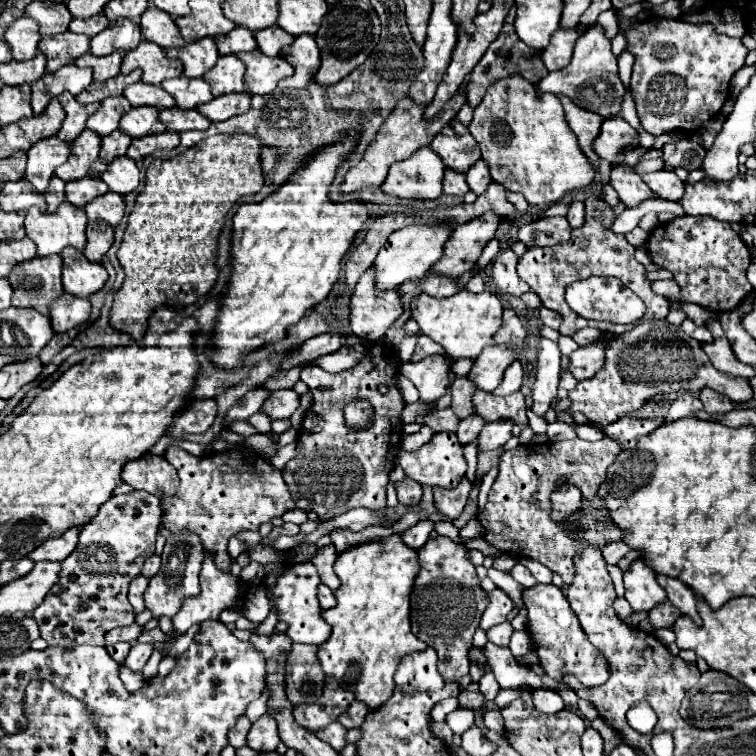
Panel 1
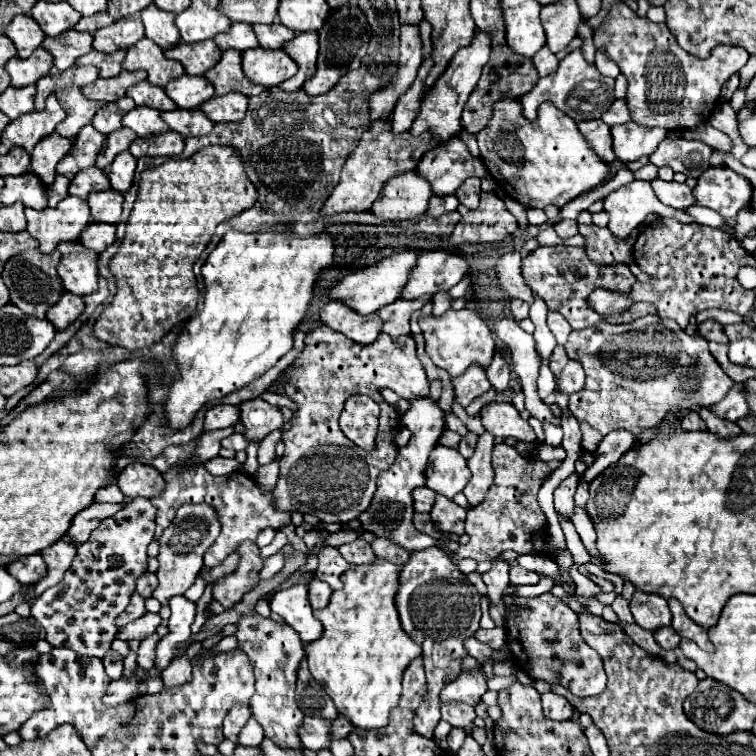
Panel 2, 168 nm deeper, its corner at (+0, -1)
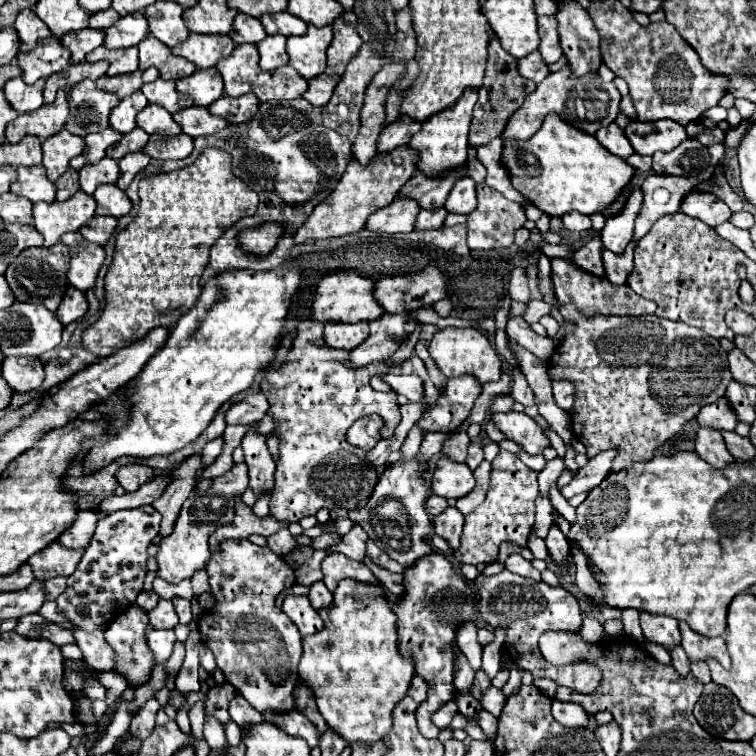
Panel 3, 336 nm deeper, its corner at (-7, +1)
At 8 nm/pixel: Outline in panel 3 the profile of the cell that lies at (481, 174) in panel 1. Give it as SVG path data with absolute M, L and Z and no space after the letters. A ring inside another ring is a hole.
M463 177L455 183L455 187L449 193L447 199L447 209L449 213L465 213L469 215L477 207L477 191L475 191L475 181L471 177Z

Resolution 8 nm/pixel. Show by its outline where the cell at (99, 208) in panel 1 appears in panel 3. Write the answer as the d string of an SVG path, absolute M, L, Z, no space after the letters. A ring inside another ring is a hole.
M99 185L93 197L97 201L97 215L123 217L133 209L131 199L117 185Z

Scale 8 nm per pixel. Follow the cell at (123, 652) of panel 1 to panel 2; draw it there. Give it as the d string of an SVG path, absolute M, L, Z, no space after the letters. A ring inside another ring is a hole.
M110 649L103 659L105 671L111 681L118 680L122 676L123 672L123 659L118 655L117 652Z

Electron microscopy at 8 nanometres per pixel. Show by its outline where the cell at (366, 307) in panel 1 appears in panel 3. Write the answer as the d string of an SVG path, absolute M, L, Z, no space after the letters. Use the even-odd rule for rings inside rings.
M329 321L325 325L325 339L329 347L337 349L355 349L359 343L363 343L369 335L369 323L359 321L359 323L335 323Z

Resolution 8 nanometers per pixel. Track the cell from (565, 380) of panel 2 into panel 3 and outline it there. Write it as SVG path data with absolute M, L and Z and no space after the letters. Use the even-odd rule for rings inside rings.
M569 379L553 381L553 397L561 409L569 411L573 407L573 399L575 399L575 383Z

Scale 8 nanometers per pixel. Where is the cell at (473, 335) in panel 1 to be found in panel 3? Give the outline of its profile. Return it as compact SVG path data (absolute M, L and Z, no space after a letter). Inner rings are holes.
M445 327L439 329L429 345L429 353L435 359L437 367L447 375L447 377L457 377L471 373L475 375L481 383L487 381L497 381L501 375L501 359L489 339L475 327Z

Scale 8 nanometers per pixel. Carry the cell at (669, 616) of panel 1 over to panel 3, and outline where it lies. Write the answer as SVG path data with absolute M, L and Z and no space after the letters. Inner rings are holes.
M677 645L677 647L673 647L671 649L671 663L673 663L673 667L679 671L679 675L687 675L689 673L689 657L687 657L687 653L683 651L683 647L681 645Z

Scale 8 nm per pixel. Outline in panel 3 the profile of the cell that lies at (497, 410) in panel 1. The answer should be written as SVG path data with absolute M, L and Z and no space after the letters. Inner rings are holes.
M491 413L491 421L507 439L513 439L523 445L523 449L531 455L541 453L547 445L549 439L543 435L543 429L535 423L535 419L527 417L525 413Z

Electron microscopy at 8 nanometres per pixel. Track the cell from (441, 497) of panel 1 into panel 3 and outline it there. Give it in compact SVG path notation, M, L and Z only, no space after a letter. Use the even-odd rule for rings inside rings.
M447 507L441 515L433 519L433 527L435 527L435 533L447 539L451 543L451 549L455 549L459 547L463 521L465 521L465 515L461 515L457 507Z

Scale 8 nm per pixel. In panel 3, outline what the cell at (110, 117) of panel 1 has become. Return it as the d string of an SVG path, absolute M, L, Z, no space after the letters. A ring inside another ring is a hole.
M141 91L129 95L127 99L123 99L117 107L111 109L109 115L109 125L119 131L119 133L129 133L137 123L135 123L135 115L147 105L147 99Z

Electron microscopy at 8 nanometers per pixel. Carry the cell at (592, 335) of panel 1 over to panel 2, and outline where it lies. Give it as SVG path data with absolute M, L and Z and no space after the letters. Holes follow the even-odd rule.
M598 323L572 331L564 349L568 359L580 361L586 371L586 385L582 391L570 395L568 409L580 423L586 421L602 437L610 431L626 429L640 439L640 433L658 427L668 411L710 407L734 385L720 365L716 365L708 343L686 335L680 327L648 327L638 331L630 323Z

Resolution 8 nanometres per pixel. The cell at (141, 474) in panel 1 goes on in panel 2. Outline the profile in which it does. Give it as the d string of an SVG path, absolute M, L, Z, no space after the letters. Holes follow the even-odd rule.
M130 463L122 469L122 473L118 475L116 485L120 487L120 491L128 497L156 497L162 493L164 489L164 479L162 475L150 467L150 465L142 465L142 463Z

